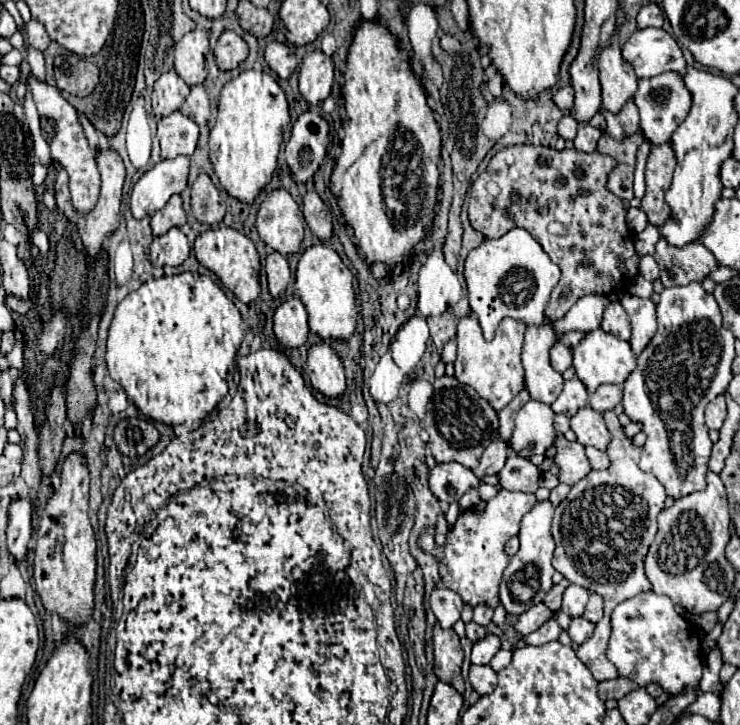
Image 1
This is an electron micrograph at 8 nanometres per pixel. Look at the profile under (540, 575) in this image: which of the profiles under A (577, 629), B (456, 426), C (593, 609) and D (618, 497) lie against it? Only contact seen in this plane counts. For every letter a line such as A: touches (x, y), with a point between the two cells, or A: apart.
A: apart
B: apart
C: apart
D: touches (553, 540)

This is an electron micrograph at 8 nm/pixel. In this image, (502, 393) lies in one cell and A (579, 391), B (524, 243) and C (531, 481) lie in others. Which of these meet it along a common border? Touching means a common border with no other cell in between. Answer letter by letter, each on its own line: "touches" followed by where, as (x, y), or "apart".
A: apart
B: touches (497, 327)
C: apart

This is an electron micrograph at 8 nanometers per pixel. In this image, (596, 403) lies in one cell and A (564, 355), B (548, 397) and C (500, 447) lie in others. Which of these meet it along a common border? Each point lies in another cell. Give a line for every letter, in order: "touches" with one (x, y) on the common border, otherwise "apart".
A: apart
B: apart
C: apart

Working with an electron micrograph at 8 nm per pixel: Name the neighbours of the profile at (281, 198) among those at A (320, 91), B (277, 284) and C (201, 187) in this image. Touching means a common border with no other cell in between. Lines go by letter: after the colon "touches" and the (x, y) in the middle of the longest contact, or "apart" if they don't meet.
A: apart
B: touches (278, 252)
C: apart

